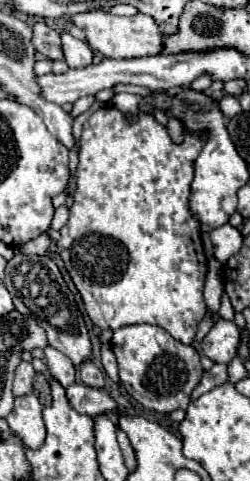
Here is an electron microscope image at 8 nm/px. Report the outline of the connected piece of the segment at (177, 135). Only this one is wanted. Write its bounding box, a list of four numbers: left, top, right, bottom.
[167,114,183,144]

